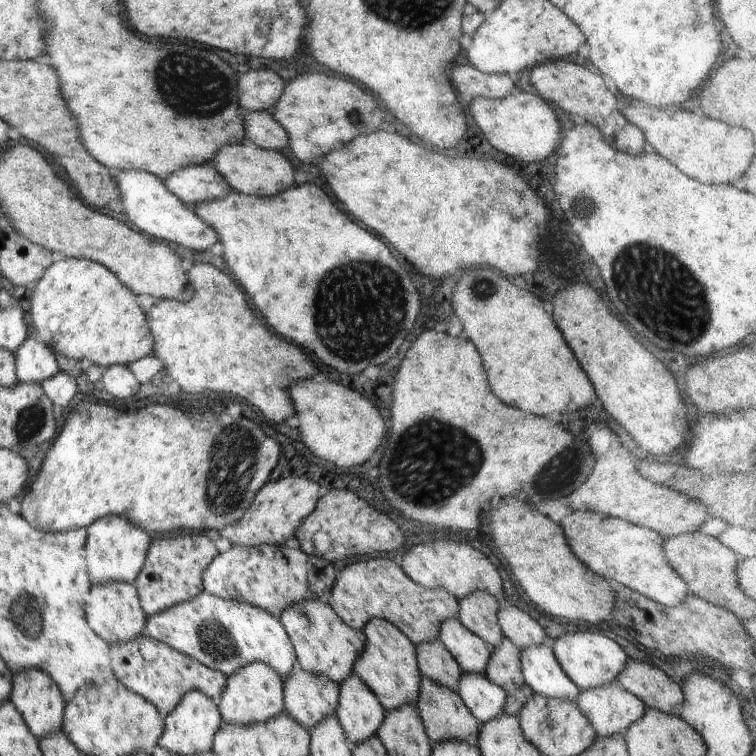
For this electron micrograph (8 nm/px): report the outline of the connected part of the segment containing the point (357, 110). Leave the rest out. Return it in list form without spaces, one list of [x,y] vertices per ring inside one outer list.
[[[314,72],[300,74],[294,80],[286,82],[282,96],[272,108],[271,114],[288,133],[289,146],[293,152],[306,154],[304,158],[298,158],[300,162],[318,162],[330,148],[336,146],[336,142],[338,146],[346,144],[352,136],[356,136],[356,124],[358,132],[374,132],[384,120],[384,110],[380,108],[380,104],[376,108],[374,98],[360,90],[356,84]]]

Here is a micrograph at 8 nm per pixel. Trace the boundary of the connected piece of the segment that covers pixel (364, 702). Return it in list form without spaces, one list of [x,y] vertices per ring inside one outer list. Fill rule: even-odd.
[[[350,674],[340,682],[335,716],[352,746],[377,736],[386,714],[378,698],[358,675]]]

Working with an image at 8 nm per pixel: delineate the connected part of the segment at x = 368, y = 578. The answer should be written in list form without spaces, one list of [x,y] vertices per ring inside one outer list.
[[[370,558],[344,566],[329,591],[326,602],[344,624],[354,630],[363,630],[370,618],[384,618],[394,624],[412,644],[426,644],[438,637],[440,624],[458,614],[458,599],[444,588],[424,588],[386,558]]]

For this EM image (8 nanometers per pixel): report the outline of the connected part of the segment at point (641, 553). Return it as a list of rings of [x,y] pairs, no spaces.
[[[572,512],[564,516],[560,526],[576,558],[602,578],[616,580],[618,584],[628,586],[664,606],[676,606],[688,596],[684,580],[668,568],[668,562],[660,552],[664,540],[656,532],[618,518],[604,518],[598,512]]]

